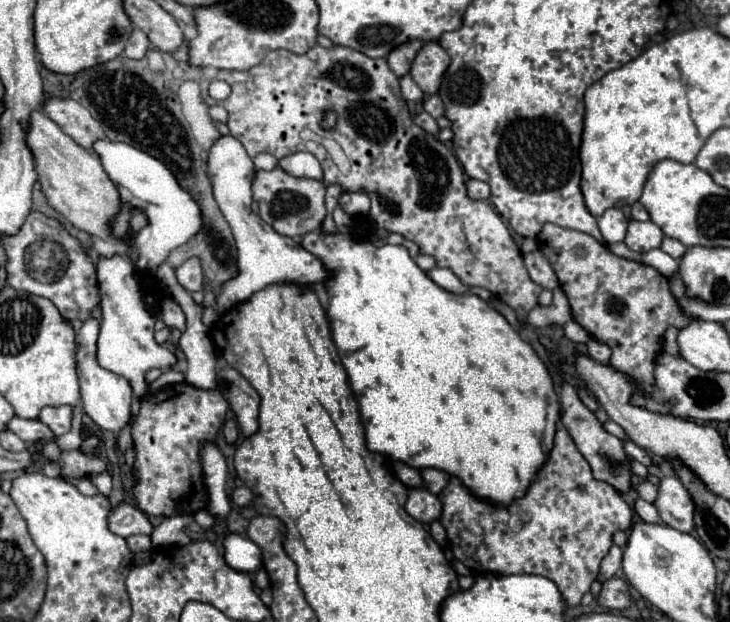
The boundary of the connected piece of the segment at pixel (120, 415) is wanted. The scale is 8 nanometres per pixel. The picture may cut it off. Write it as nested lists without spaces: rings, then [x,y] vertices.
[[[86,318],[82,328],[76,334],[76,368],[80,380],[82,408],[84,412],[102,428],[110,432],[120,432],[130,420],[130,404],[132,404],[132,388],[130,382],[110,370],[104,370],[96,360],[96,340],[100,332],[100,322],[96,318]]]

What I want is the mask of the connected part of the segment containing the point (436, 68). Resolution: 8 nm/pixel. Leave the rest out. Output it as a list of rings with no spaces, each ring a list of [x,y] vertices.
[[[428,42],[414,58],[410,76],[420,86],[420,90],[426,92],[426,96],[432,96],[438,92],[442,74],[446,72],[448,64],[450,64],[450,56],[446,54],[446,50],[438,42]]]

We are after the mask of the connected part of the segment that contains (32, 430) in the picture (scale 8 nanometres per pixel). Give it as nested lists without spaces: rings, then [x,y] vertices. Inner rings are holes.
[[[14,416],[8,424],[8,428],[20,436],[24,442],[28,444],[34,444],[34,442],[48,442],[48,440],[56,440],[54,432],[40,420],[24,420],[24,418],[18,418]]]

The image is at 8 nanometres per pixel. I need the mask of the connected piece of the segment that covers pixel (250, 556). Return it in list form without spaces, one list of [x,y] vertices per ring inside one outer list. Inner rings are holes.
[[[232,532],[224,538],[224,560],[234,570],[256,574],[262,568],[262,550],[258,550],[258,544],[250,542],[250,538]]]

